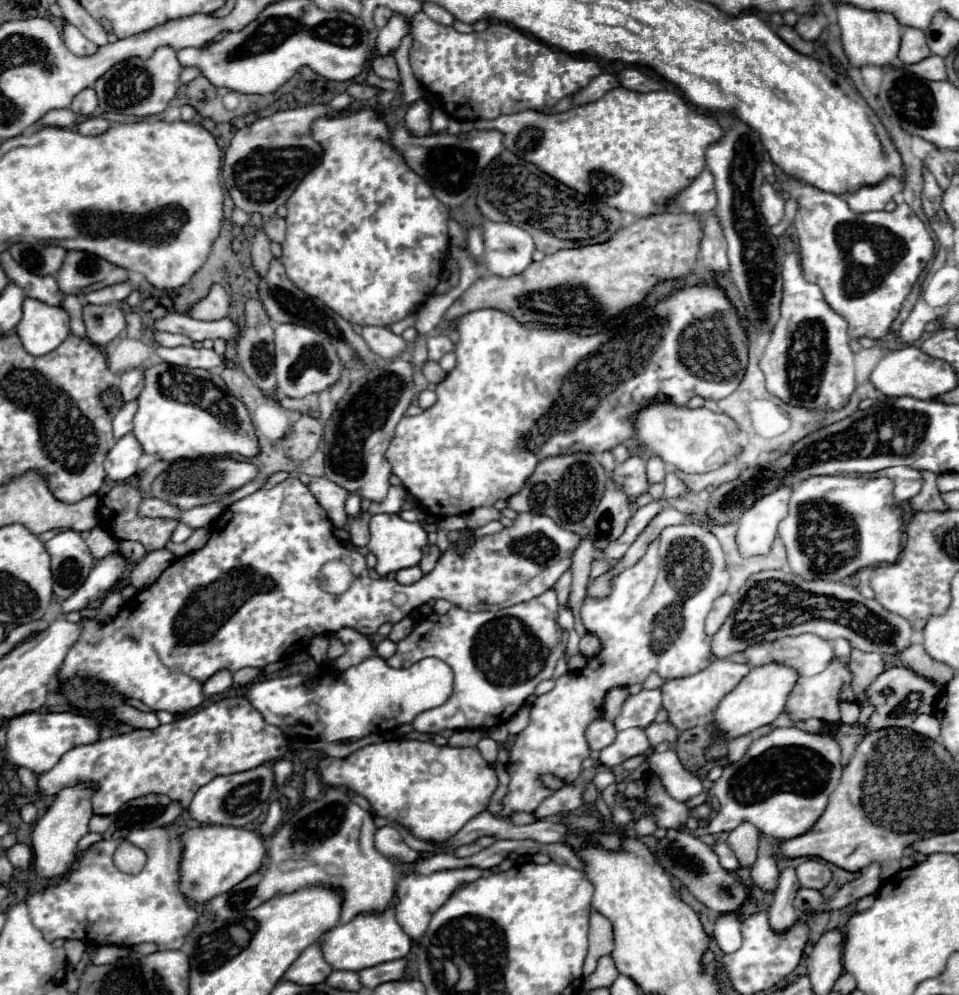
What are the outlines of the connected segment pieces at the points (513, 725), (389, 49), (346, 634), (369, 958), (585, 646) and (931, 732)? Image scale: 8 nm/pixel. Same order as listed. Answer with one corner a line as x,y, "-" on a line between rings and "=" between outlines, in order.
523,705
505,725
507,725
507,731
511,735
517,735
517,733
521,733
527,727
527,721
529,721
529,707
=
393,15
391,21
377,35
377,51
379,51
379,55
393,53
399,47
399,41
401,41
401,37
405,33
409,33
407,19
401,17
401,15
=
343,627
343,629
335,631
333,637
339,639
339,641
347,647
347,653
341,655
341,657
335,661
335,667
341,669
341,671
349,669
351,665
357,665
359,661
367,659
367,657
373,653
371,643
367,641
367,637
361,635
359,631
351,629
351,627
=
395,901
381,915
359,915
347,925
337,925
331,931
327,931
321,939
321,947
323,947
325,959
333,965
333,969
361,971
367,967
375,967
379,963
407,957
411,949
411,937
407,937
399,927
399,923
395,921
393,909
395,909
=
587,633
585,637
581,637
581,651
583,651
583,655
587,657
587,659
593,659
595,655
599,655
599,651
601,651
601,641
595,637
595,635
591,635
591,633
=
919,715
919,717
913,721
911,729
913,729
915,733
919,733
919,735
929,737
929,739
937,739
939,733
941,733
941,725
939,725
939,721
937,721
933,715

